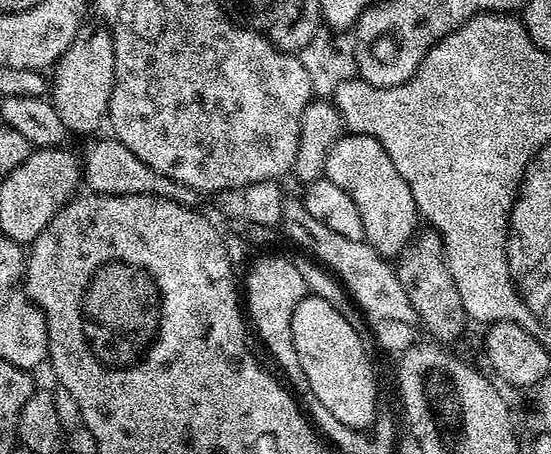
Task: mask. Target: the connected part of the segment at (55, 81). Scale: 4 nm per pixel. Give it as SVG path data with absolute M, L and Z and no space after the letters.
M84 22L79 27L73 42L69 42L69 50L61 54L61 58L53 65L53 73L49 80L49 101L56 108L57 117L67 128L68 133L79 136L87 136L90 132L95 132L99 127L104 127L107 120L107 107L111 91L115 85L115 59L113 58L113 32L110 27L102 23Z

